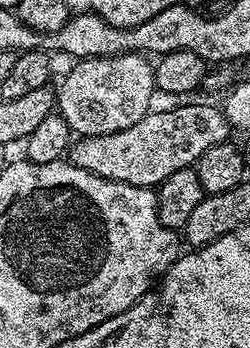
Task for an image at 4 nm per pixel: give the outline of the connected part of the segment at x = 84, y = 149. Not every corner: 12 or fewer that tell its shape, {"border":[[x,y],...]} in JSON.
{"border":[[214,105],[78,137],[71,165],[157,187],[231,133]]}

